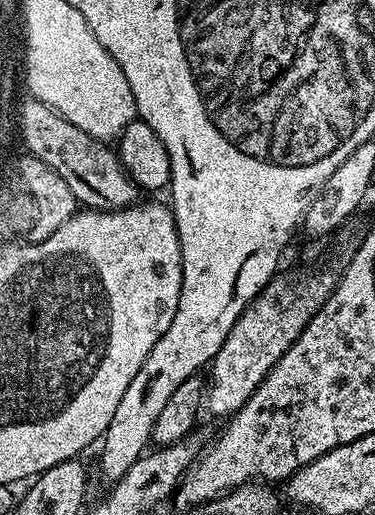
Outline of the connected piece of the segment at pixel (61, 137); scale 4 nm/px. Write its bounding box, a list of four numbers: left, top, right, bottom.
[18,98,140,211]

